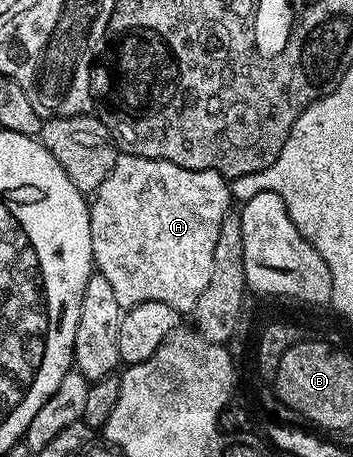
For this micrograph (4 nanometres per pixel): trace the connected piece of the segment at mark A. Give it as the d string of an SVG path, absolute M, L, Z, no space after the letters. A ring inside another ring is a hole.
M117 155L114 170L96 188L88 210L95 271L110 282L120 308L127 310L142 302L166 302L178 313L191 313L198 298L202 298L202 290L206 290L206 282L210 282L218 230L229 210L229 181L214 170L190 170L165 160Z

